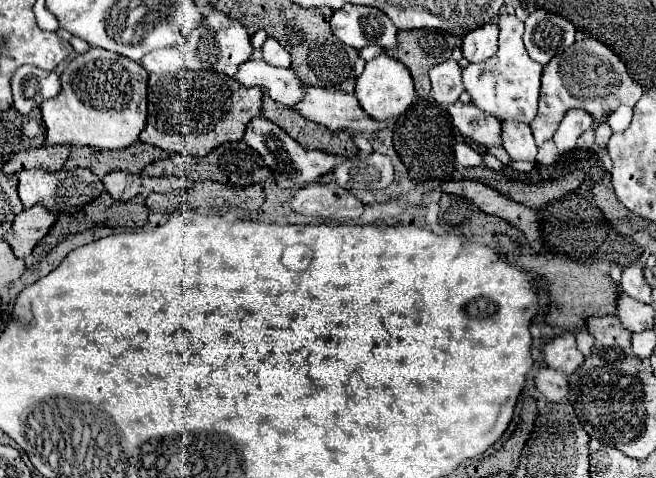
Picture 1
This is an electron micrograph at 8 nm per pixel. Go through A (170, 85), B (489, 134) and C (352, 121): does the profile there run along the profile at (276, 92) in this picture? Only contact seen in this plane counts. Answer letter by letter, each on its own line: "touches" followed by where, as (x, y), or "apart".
A: touches (246, 86)
B: apart
C: touches (302, 98)

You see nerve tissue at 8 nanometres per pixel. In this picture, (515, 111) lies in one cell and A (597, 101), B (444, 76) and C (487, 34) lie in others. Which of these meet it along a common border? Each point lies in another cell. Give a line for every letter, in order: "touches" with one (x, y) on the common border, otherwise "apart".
A: touches (539, 95)
B: touches (462, 81)
C: touches (496, 49)

